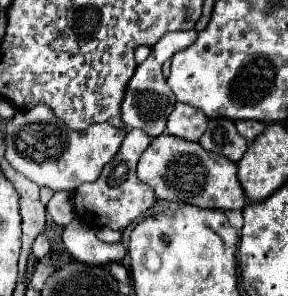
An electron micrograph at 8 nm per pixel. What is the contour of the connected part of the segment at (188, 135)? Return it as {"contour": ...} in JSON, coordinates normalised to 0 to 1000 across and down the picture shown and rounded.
{"contour":[[[611,351],[611,365],[583,399],[576,446],[632,473],[688,480],[715,426],[722,426],[722,399],[701,372],[681,372],[674,358],[653,358],[653,351]]]}

